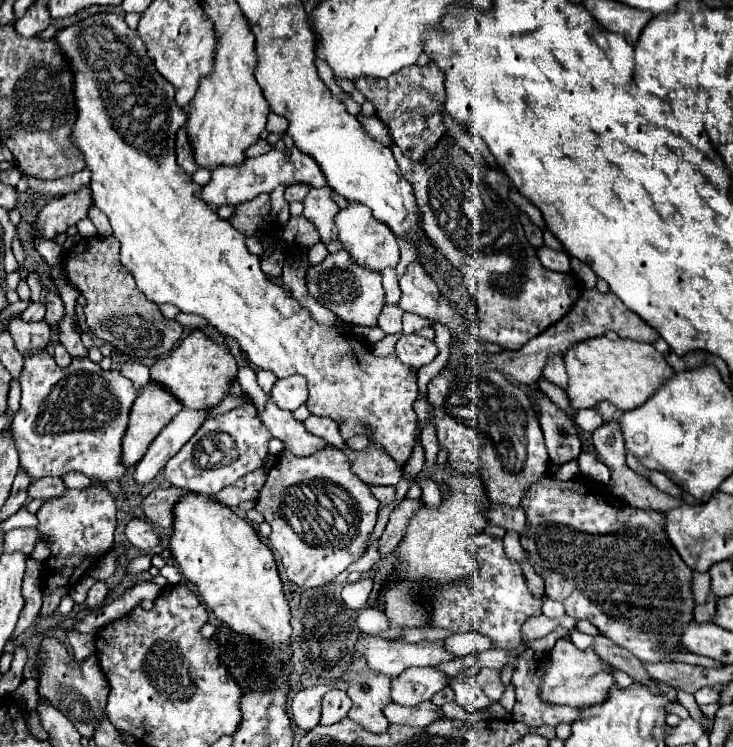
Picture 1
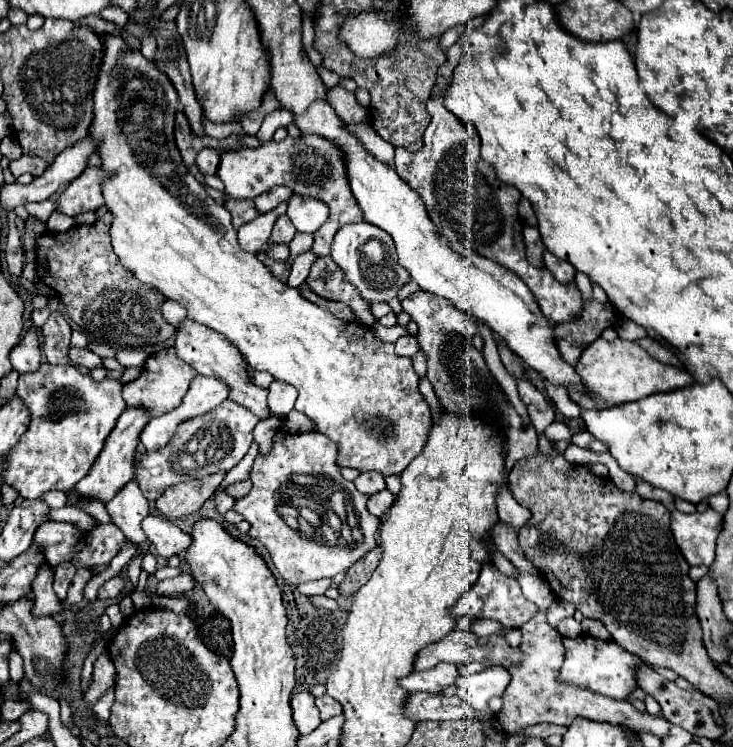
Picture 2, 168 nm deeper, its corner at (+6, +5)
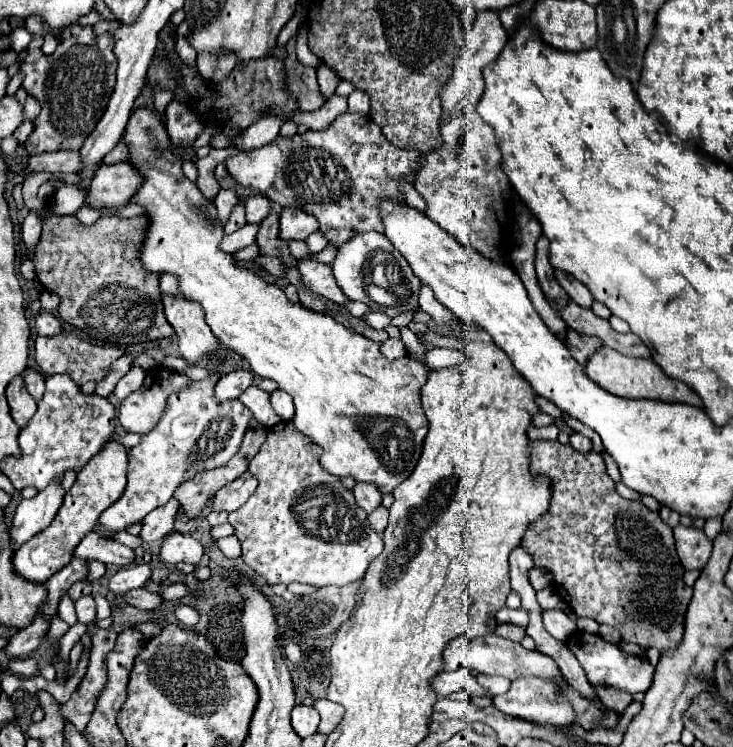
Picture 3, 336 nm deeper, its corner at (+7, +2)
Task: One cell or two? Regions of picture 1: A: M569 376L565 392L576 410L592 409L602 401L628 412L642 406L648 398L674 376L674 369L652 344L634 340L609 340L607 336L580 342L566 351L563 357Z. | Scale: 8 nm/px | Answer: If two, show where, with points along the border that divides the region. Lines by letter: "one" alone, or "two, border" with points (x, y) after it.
A: one

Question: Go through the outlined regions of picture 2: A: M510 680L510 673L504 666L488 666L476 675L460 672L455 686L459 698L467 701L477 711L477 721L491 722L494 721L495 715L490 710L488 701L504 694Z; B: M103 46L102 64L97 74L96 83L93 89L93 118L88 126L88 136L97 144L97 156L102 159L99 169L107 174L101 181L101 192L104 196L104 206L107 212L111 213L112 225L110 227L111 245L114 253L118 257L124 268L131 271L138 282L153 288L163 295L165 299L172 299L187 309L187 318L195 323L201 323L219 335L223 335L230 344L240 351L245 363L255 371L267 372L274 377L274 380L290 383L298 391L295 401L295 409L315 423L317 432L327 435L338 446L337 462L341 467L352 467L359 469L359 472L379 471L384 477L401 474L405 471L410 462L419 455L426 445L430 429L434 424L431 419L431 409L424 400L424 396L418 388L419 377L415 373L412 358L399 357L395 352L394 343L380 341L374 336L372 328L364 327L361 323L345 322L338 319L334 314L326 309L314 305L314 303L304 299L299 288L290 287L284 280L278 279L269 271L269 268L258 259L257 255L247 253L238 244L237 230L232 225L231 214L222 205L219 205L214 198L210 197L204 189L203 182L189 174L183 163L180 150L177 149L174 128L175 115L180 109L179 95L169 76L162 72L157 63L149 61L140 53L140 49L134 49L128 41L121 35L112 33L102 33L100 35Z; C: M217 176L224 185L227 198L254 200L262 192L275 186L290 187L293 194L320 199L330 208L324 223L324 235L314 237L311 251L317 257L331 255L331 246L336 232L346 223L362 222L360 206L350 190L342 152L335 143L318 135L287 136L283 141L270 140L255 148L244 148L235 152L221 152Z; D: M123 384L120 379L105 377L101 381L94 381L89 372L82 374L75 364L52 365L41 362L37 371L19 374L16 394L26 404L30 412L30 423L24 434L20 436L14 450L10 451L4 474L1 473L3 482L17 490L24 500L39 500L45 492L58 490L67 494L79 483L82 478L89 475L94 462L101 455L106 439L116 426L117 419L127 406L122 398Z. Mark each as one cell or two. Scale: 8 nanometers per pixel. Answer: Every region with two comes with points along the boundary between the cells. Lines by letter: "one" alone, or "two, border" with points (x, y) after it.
A: one
B: one
C: one
D: one

